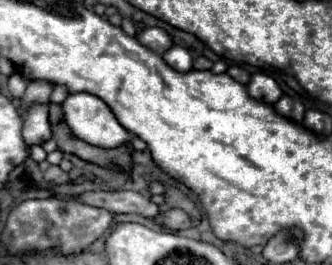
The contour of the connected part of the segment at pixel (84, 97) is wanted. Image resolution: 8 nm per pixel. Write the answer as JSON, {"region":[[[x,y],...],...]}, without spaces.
{"region":[[[70,94],[62,110],[70,130],[92,146],[118,148],[130,140],[130,132],[116,120],[106,102],[94,94]]]}

